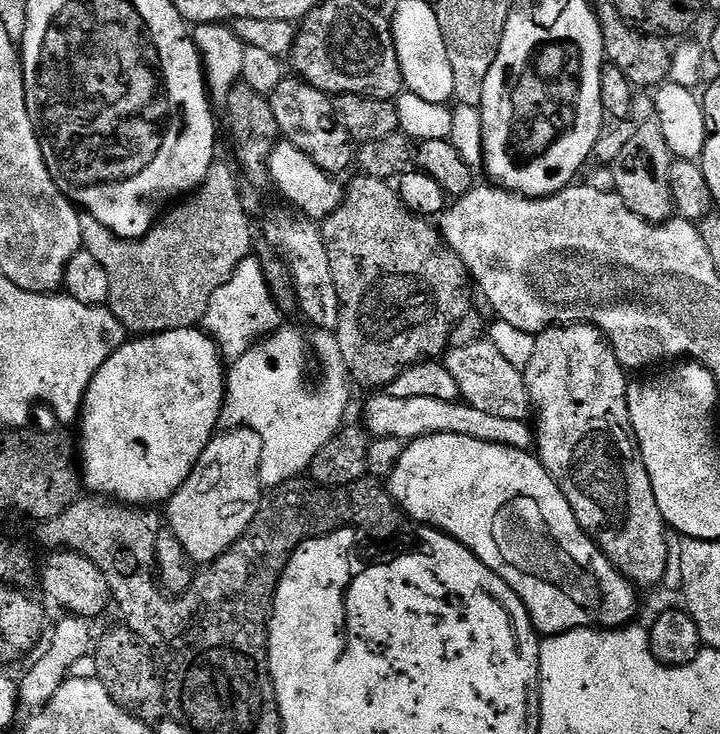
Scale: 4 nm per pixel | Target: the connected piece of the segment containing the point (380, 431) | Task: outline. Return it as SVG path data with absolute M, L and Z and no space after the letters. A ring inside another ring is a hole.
M374 394L364 408L362 426L371 437L385 441L404 440L411 442L430 434L462 434L478 438L491 444L502 444L519 452L529 451L536 443L536 433L528 420L507 420L494 418L494 414L485 414L474 410L474 406L459 399L439 401L438 398L394 398L387 394Z

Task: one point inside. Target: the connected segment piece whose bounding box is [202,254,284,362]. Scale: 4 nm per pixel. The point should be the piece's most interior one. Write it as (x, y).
(234, 319)

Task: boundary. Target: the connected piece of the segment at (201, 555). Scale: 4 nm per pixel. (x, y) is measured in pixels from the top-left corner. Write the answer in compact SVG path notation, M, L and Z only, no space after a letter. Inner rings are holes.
M246 427L233 428L221 431L213 436L206 450L200 455L195 470L186 478L172 499L167 501L168 516L166 512L167 527L179 538L182 546L197 565L207 566L217 560L243 536L244 531L251 526L254 518L262 507L260 492L260 467L264 450L264 437L254 429Z

